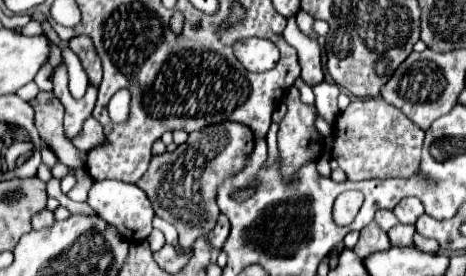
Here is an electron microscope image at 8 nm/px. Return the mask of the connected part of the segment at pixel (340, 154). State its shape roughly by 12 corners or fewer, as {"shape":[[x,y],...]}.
{"shape":[[381,96],[352,101],[331,156],[350,181],[420,177],[424,131]]}

